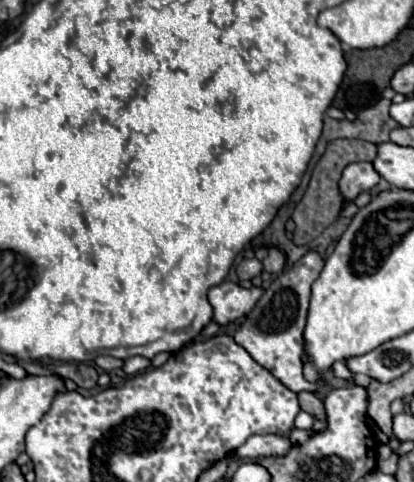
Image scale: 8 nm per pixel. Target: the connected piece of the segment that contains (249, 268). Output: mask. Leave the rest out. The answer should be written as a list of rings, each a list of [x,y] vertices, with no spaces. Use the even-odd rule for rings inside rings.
[[[252,258],[252,260],[242,260],[238,266],[236,266],[236,274],[240,280],[252,280],[254,276],[258,276],[262,272],[262,262]]]

